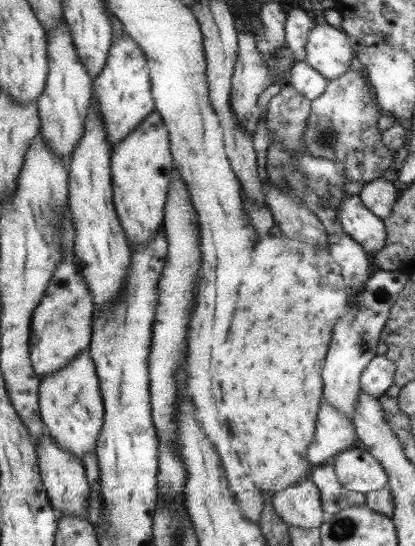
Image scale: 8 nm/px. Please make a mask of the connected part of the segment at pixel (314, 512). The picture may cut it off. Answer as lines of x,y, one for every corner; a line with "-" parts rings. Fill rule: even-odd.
310,478
275,492
272,505
283,522
297,528
319,529
328,517
322,507
321,493

